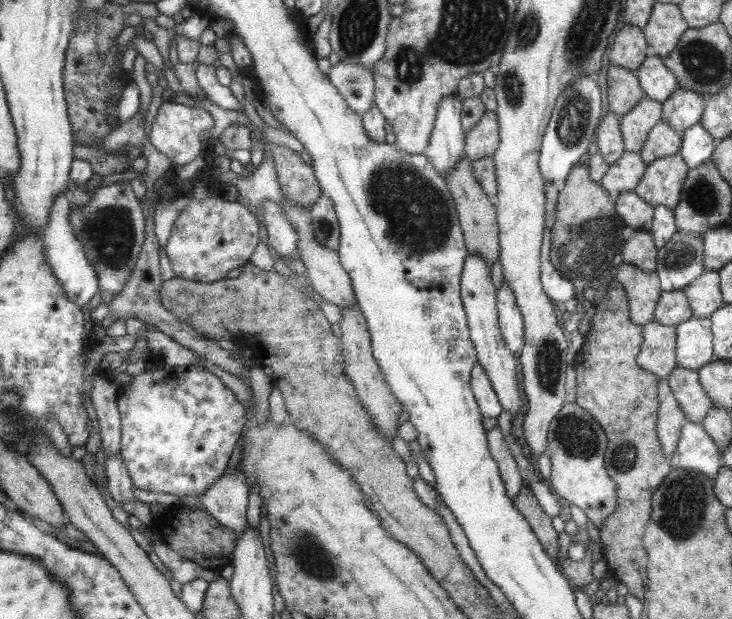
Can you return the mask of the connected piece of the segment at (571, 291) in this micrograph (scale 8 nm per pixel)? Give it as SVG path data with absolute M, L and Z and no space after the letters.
M544 228L542 234L542 246L540 253L541 263L541 284L544 286L544 291L548 294L551 300L555 303L565 303L568 300L575 298L575 287L564 279L558 270L550 261L550 252L552 248L552 230Z

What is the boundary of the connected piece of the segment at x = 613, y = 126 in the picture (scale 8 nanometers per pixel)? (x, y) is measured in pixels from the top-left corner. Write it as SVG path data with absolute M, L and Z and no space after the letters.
M612 111L606 114L598 127L598 140L595 151L600 152L600 156L608 162L614 164L625 153L623 136L621 133L619 117Z

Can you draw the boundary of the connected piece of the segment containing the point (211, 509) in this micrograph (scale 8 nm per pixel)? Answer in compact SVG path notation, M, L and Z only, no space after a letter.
M240 461L235 473L230 475L225 472L213 486L207 488L205 494L197 496L202 508L229 528L237 538L242 536L249 526L246 517L249 487L241 472L241 464Z

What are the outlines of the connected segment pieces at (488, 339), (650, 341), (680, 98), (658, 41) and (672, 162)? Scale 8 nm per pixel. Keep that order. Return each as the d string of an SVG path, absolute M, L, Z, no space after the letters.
M469 254L465 260L464 275L461 277L461 300L468 314L468 325L473 343L476 345L478 365L484 368L486 376L489 376L490 384L493 384L493 389L503 408L510 410L514 418L522 404L520 390L518 390L518 376L516 376L516 358L506 346L505 340L502 340L503 332L498 330L496 288L492 284L490 266L486 264L482 255Z
M652 321L642 327L642 332L644 343L637 356L637 363L659 380L668 380L676 370L676 327Z
M679 87L664 102L664 120L678 134L701 122L705 112L706 97L694 90Z
M656 2L643 32L651 52L665 59L677 48L688 29L689 23L682 16L679 5Z
M680 153L658 158L648 165L636 192L648 204L675 209L681 202L681 192L688 178L689 165Z

